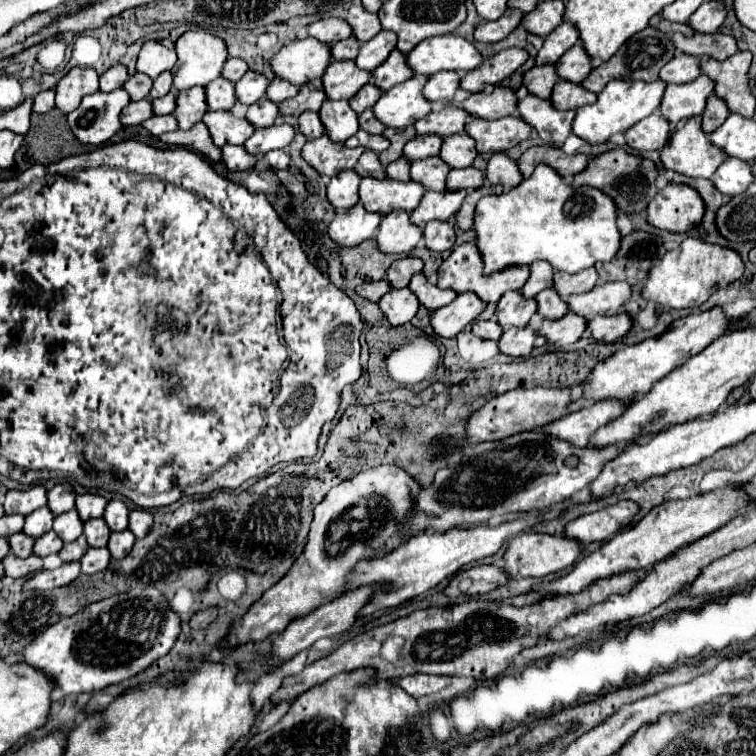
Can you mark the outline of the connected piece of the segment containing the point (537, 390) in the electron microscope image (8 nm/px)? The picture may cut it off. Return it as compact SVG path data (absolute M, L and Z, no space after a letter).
M534 387L534 389L512 389L504 395L498 395L494 399L490 399L480 411L476 411L470 421L468 421L468 439L462 443L462 447L466 443L482 443L482 441L498 441L498 439L506 439L514 433L520 431L530 431L530 429L538 429L542 425L548 425L564 415L570 413L570 405L572 405L572 395L570 395L570 387L562 387L562 389L546 389L546 387Z

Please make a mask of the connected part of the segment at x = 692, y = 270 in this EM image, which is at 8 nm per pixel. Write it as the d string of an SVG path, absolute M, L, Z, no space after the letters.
M686 237L678 249L668 251L650 271L644 283L642 295L662 307L694 309L700 307L716 289L734 283L744 275L742 257L728 247L702 241L698 237Z

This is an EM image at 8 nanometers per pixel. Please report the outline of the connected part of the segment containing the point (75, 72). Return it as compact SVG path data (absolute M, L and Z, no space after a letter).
M90 67L70 69L56 85L56 107L70 113L78 107L82 95L98 91L98 73Z

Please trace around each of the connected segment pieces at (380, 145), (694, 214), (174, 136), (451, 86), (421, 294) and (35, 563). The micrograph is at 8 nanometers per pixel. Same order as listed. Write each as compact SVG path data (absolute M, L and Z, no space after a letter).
M358 131L356 139L358 139L358 145L372 149L372 151L378 151L378 153L382 153L390 145L390 141L384 135L370 135L366 131Z
M668 183L648 205L648 223L672 231L686 233L702 223L706 205L700 193L682 183Z
M202 121L196 123L190 131L180 131L178 129L178 131L172 131L172 133L164 133L160 139L168 145L186 147L190 151L202 153L210 161L222 161L222 149L214 145L214 141L210 139L210 131L206 129L206 125Z
M440 71L438 75L432 75L428 79L424 95L430 101L440 101L446 105L454 99L458 87L460 87L460 75L456 71Z
M416 273L408 285L414 295L420 299L420 303L424 307L428 307L430 311L434 309L440 309L442 305L448 305L456 299L456 291L450 291L450 289L440 289L438 285L432 285L428 283L428 279L424 277L424 273Z
M8 553L6 559L2 559L2 563L4 563L6 575L12 577L12 579L28 577L28 575L32 575L32 573L42 569L42 559L38 555L34 555L34 553L30 557L26 557L26 559L20 559L14 553Z

